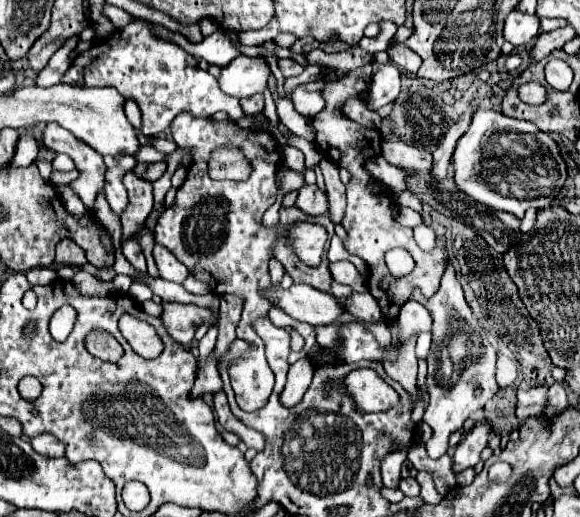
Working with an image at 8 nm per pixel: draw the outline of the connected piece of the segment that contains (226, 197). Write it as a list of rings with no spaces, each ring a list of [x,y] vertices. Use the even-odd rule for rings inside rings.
[[[180,113],[180,117],[176,117],[176,121],[172,121],[170,129],[172,129],[176,145],[194,147],[194,155],[192,155],[192,165],[188,167],[188,177],[182,183],[182,187],[178,189],[174,205],[166,207],[164,213],[158,219],[156,243],[164,245],[168,251],[172,251],[172,255],[188,267],[190,275],[194,279],[206,283],[212,293],[216,293],[220,297],[232,293],[232,295],[238,295],[238,297],[244,299],[242,317],[238,321],[236,335],[240,339],[246,339],[246,341],[254,343],[256,349],[230,361],[230,381],[232,381],[232,389],[236,393],[236,403],[244,411],[256,411],[256,409],[266,405],[275,383],[274,373],[268,367],[266,359],[264,359],[264,341],[258,337],[258,333],[254,329],[254,321],[258,321],[262,317],[268,317],[268,311],[272,309],[272,303],[260,291],[272,287],[270,279],[268,279],[268,261],[274,257],[274,245],[276,245],[276,241],[280,237],[280,229],[278,227],[264,227],[262,225],[262,215],[276,201],[276,183],[274,183],[274,179],[276,179],[276,173],[278,173],[278,169],[282,165],[282,155],[280,155],[278,145],[272,139],[270,133],[236,129],[232,123],[220,123],[218,127],[214,127],[212,121],[200,121],[196,117],[188,117],[184,113]],[[220,145],[234,145],[240,151],[244,151],[246,159],[252,165],[252,173],[250,173],[250,177],[246,181],[214,181],[214,179],[210,179],[210,175],[208,175],[208,159],[210,159],[210,153]]]

